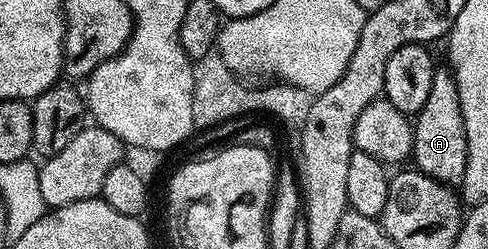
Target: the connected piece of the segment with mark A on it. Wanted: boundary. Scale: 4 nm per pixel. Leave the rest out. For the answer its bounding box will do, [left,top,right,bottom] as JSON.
[412,66,467,185]

